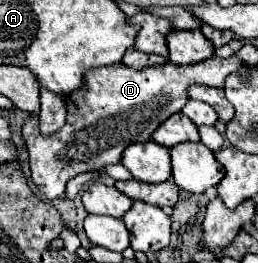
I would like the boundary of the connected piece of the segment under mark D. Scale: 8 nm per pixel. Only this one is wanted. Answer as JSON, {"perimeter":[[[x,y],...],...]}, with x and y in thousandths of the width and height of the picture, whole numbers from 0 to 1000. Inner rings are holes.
{"perimeter":[[[810,221],[771,243],[570,251],[516,266],[477,236],[353,259],[329,274],[322,327],[252,365],[260,464],[221,502],[174,517],[151,494],[151,433],[112,433],[89,471],[120,684],[190,760],[252,730],[252,700],[298,662],[399,646],[415,624],[469,616],[469,586],[500,548],[570,540],[585,502],[663,433],[694,426],[725,388],[725,335],[752,319],[864,335],[895,274],[934,266],[926,221]]]}

